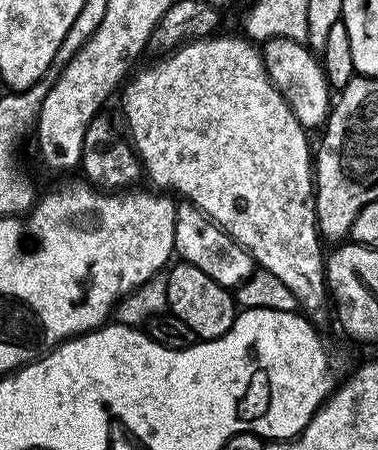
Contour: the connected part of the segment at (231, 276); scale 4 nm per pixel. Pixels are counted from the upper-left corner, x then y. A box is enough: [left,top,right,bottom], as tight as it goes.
[173,200,255,288]

